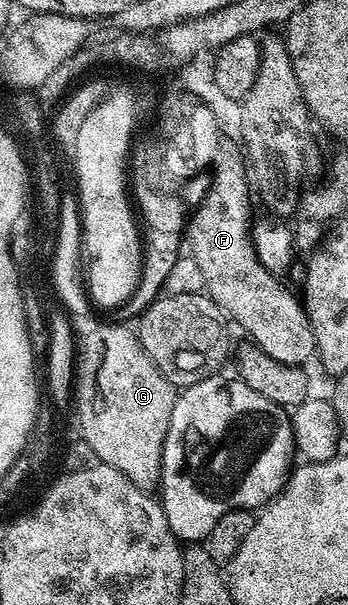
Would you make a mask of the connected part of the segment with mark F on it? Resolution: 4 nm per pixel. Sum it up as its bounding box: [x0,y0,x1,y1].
[185,147,316,368]

